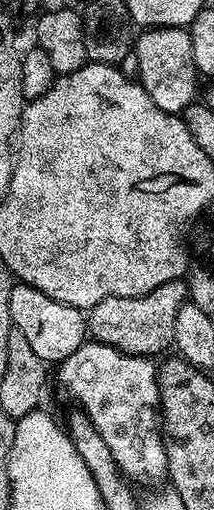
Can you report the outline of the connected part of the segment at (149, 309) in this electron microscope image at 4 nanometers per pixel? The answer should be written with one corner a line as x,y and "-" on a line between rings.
184,280
162,284
154,288
154,292
146,292
146,296
107,298
87,311
88,333
95,341
114,346
125,353
163,355
163,350
174,343
174,323
178,321
178,310
189,298
188,283

